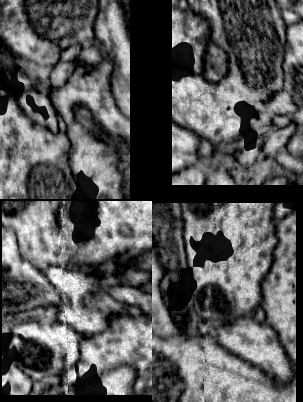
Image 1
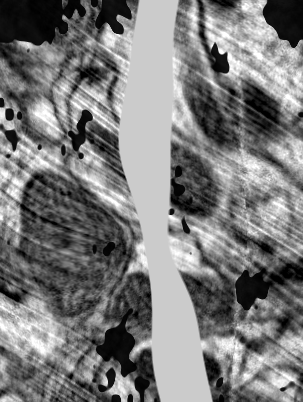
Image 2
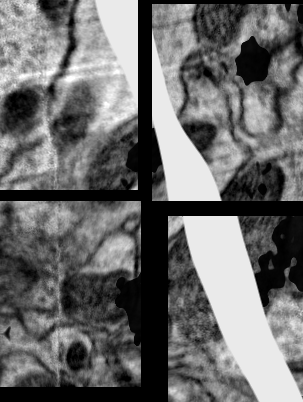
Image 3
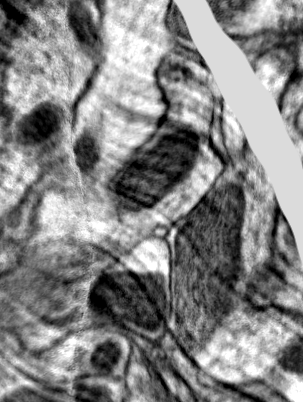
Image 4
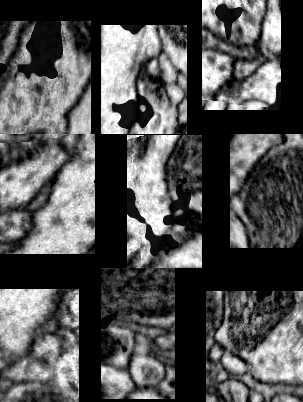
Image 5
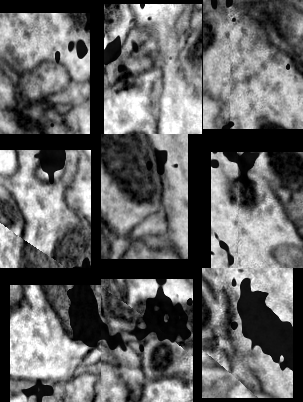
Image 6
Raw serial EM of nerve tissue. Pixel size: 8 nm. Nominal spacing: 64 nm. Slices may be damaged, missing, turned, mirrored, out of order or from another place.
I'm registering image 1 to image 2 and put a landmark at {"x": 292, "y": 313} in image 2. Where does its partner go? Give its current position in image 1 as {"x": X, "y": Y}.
{"x": 119, "y": 309}

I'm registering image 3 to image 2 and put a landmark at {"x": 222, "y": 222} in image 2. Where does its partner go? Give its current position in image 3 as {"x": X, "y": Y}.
{"x": 81, "y": 218}

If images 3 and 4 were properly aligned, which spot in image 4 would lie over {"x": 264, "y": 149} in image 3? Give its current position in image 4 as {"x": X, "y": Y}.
{"x": 232, "y": 163}

